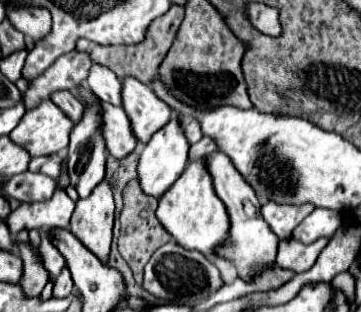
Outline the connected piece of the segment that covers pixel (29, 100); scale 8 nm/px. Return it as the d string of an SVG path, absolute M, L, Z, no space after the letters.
M71 51L61 55L45 73L31 81L29 89L23 93L25 109L37 107L41 101L51 99L51 95L61 89L77 93L77 89L85 85L91 65L93 63L89 59L89 53Z

